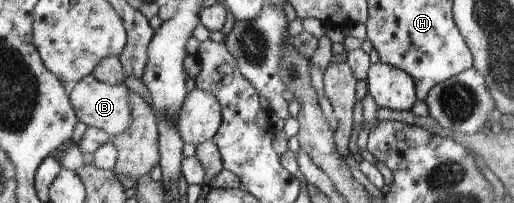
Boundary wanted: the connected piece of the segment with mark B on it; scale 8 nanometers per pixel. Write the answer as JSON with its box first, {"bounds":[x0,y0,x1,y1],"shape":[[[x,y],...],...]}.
{"bounds":[70,74,134,138],"shape":[[[92,74],[75,84],[70,93],[70,100],[80,122],[87,127],[105,130],[111,138],[131,129],[131,122],[134,122],[133,104],[130,102],[129,90],[125,83],[117,85],[103,83]]]}

